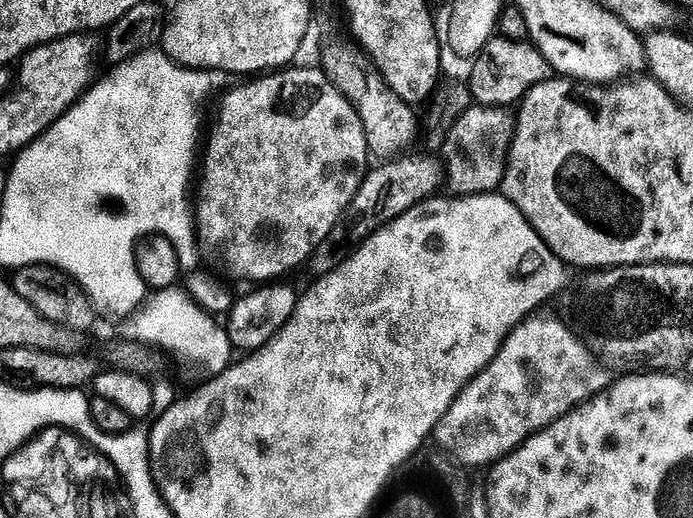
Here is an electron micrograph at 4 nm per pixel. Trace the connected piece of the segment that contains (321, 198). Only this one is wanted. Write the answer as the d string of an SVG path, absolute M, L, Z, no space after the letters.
M289 66L271 74L261 75L259 78L249 79L241 88L236 88L220 104L220 117L212 128L212 137L207 137L208 153L203 153L204 177L199 177L200 201L194 204L194 223L198 233L198 247L205 257L212 259L211 267L219 270L229 281L232 280L260 280L256 282L276 282L287 272L295 270L299 264L307 265L312 259L316 247L322 243L334 230L334 226L343 216L350 202L358 194L365 176L370 171L370 153L367 148L366 134L363 132L362 122L350 102L335 89L326 78L326 74L319 67L296 68Z

